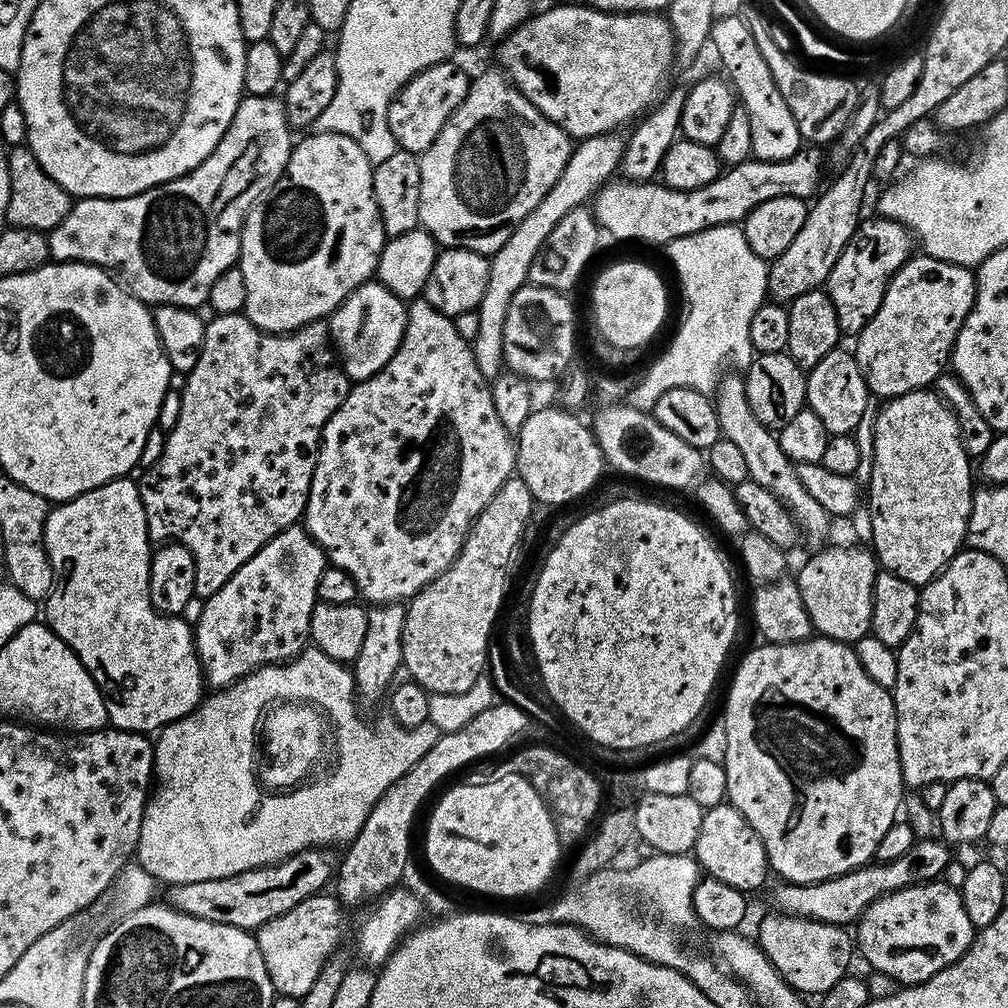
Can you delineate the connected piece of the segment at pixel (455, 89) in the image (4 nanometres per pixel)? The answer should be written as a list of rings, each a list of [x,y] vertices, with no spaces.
[[[456,62],[427,68],[415,76],[397,94],[388,111],[388,125],[397,145],[403,151],[413,154],[428,152],[430,146],[434,146],[438,134],[442,134],[446,122],[450,122],[450,118],[462,106],[462,102],[468,96],[469,87],[470,76],[467,76]]]

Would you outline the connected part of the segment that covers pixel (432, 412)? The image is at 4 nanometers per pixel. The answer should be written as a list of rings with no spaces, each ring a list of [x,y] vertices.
[[[421,298],[408,308],[408,325],[406,326],[406,334],[402,346],[398,350],[398,354],[394,354],[394,358],[384,369],[380,371],[372,380],[362,380],[355,385],[356,389],[349,394],[344,400],[344,405],[333,414],[328,420],[328,425],[323,425],[322,439],[320,441],[320,461],[316,467],[316,473],[312,479],[312,492],[308,496],[308,511],[306,513],[306,531],[321,548],[324,549],[327,559],[331,561],[335,567],[341,568],[346,574],[350,574],[350,578],[354,578],[354,582],[358,586],[358,590],[362,593],[363,599],[369,600],[369,605],[383,606],[385,604],[399,604],[401,602],[411,601],[417,592],[428,587],[433,580],[436,579],[436,564],[432,564],[432,568],[428,568],[428,572],[424,572],[424,568],[420,568],[420,564],[416,564],[416,532],[424,532],[424,528],[428,528],[428,524],[432,524],[432,516],[436,516],[436,508],[440,508],[440,504],[444,504],[444,500],[448,500],[448,488],[452,488],[452,484],[456,484],[456,448],[460,448],[460,444],[468,444],[468,440],[456,440],[456,436],[460,436],[460,428],[452,428],[452,420],[460,420],[460,416],[468,416],[468,412],[472,412],[472,408],[464,408],[464,400],[460,400],[460,392],[464,392],[464,384],[468,384],[468,380],[476,380],[476,369],[478,362],[473,354],[469,341],[460,337],[456,329],[456,321],[453,317],[444,316],[438,310],[434,310],[434,306],[430,306],[427,300]]]

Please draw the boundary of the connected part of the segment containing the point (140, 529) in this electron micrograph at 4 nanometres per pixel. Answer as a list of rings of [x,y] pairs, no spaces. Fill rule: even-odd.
[[[125,478],[110,482],[93,492],[82,494],[77,500],[70,500],[53,507],[48,513],[48,525],[44,531],[44,545],[48,548],[48,557],[53,570],[56,571],[56,587],[52,589],[52,594],[46,601],[46,607],[48,607],[46,623],[54,634],[58,634],[58,638],[62,638],[62,642],[66,642],[66,646],[70,646],[70,650],[74,650],[74,654],[83,662],[86,670],[92,675],[100,691],[103,692],[111,727],[122,732],[137,734],[152,734],[152,731],[155,733],[178,720],[185,720],[200,707],[206,696],[206,691],[204,692],[206,677],[196,651],[193,625],[191,623],[188,625],[187,619],[163,615],[152,606],[150,574],[152,573],[154,544],[148,541],[148,523],[150,523],[150,517],[140,497],[139,483],[135,479]]]

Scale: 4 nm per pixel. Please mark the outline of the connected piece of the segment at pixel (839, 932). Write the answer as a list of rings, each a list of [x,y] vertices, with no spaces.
[[[775,915],[766,917],[760,924],[758,943],[766,958],[770,958],[786,983],[805,997],[820,998],[834,990],[851,969],[848,967],[852,964],[852,948],[854,952],[853,933],[851,936],[847,927],[821,924],[819,920],[803,916]]]

